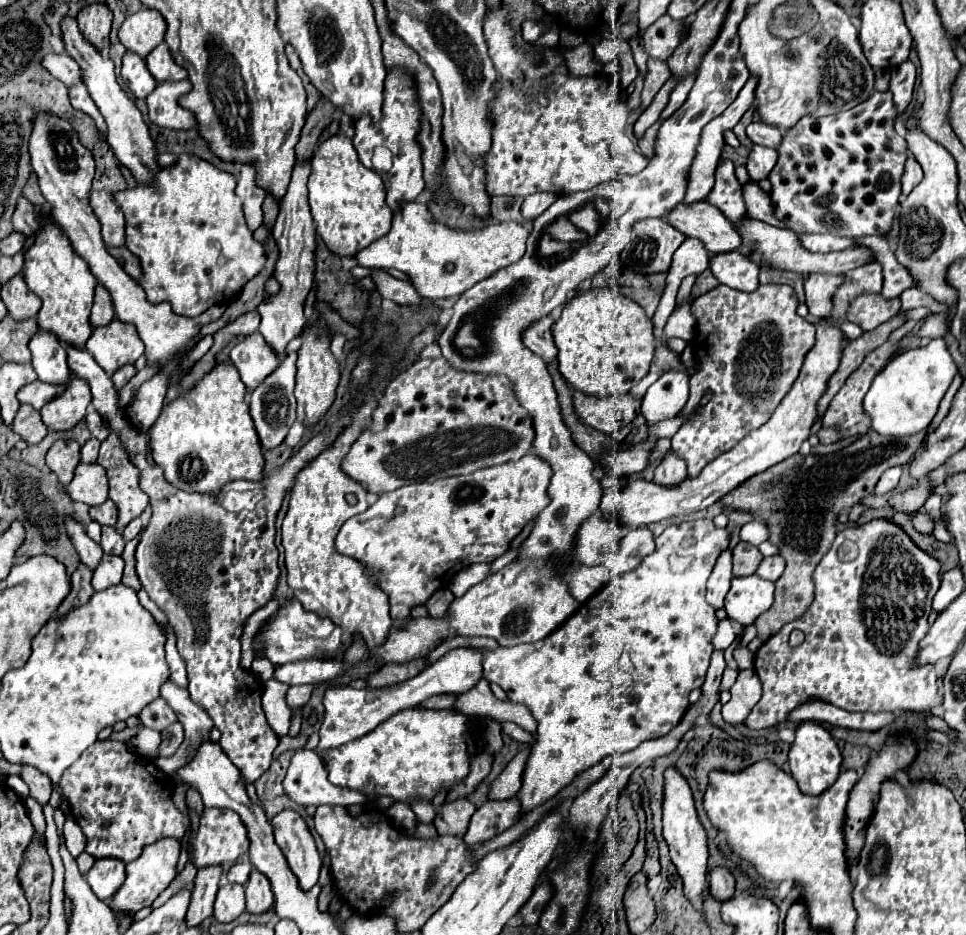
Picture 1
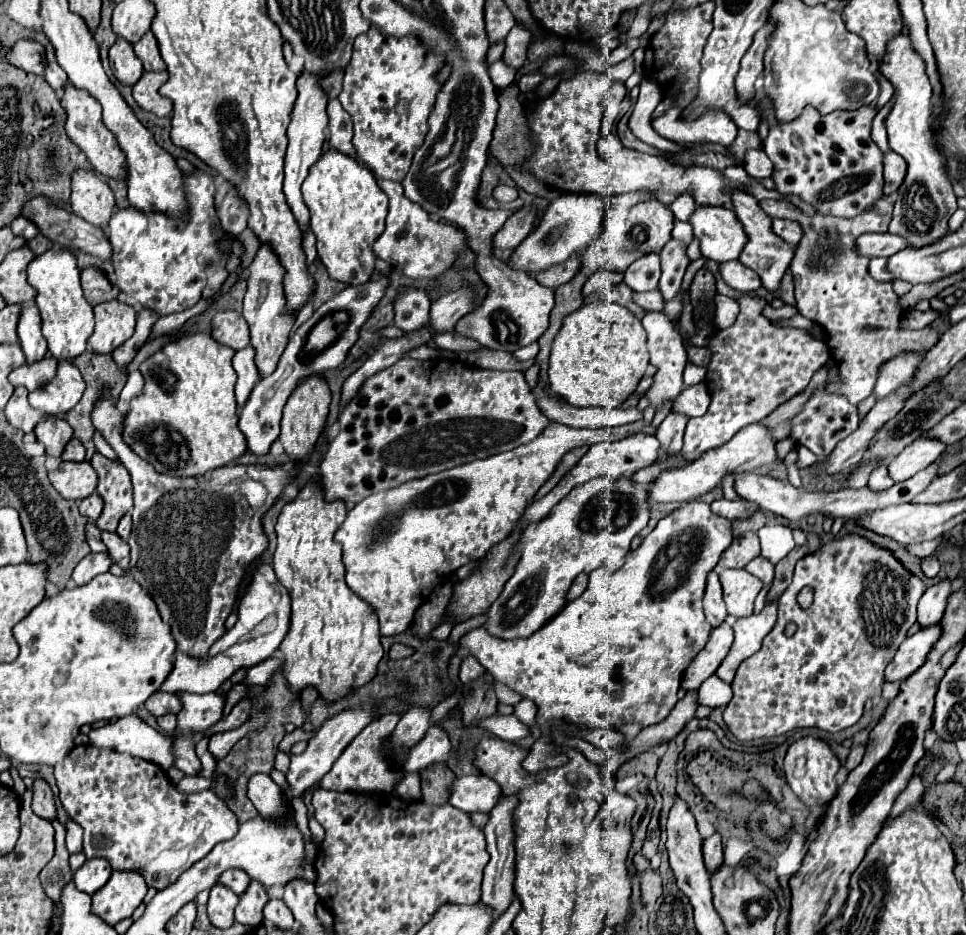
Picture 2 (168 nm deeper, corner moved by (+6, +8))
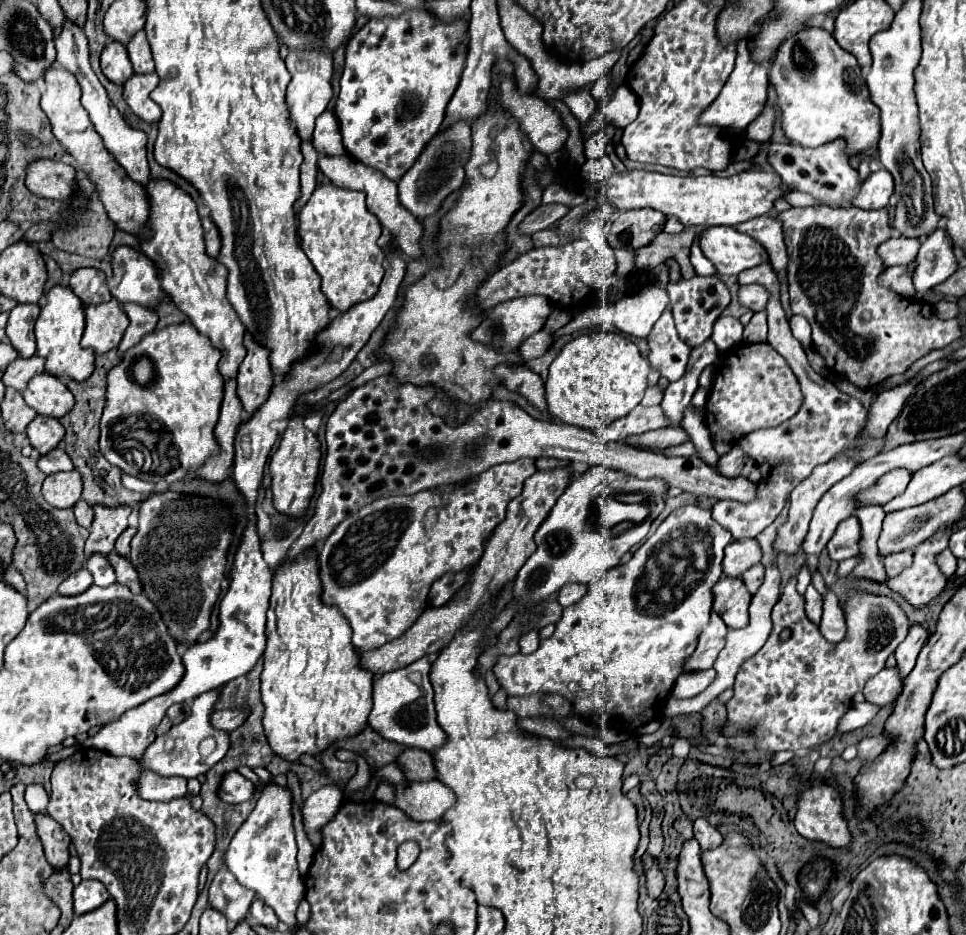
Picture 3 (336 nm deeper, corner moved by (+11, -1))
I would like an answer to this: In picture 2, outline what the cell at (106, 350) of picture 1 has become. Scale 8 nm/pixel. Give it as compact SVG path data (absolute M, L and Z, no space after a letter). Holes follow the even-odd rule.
M110 300L94 308L94 318L96 326L88 344L98 354L112 354L134 334L136 308L118 300Z

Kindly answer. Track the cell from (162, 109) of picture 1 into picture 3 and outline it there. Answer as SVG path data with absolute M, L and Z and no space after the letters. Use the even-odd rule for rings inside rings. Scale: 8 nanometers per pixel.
M149 73L149 75L133 75L123 83L123 99L131 107L131 111L147 121L147 123L157 123L161 119L161 109L157 103L151 101L149 93L159 85L159 75Z

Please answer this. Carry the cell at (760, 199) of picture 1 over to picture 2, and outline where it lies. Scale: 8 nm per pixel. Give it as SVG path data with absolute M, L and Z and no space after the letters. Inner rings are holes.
M884 198L878 200L864 214L844 220L816 214L808 218L800 208L788 200L760 200L760 208L770 218L790 218L806 226L806 236L800 240L792 258L790 270L796 286L796 306L802 316L824 328L826 344L838 364L838 382L826 390L838 392L858 406L872 394L878 366L900 352L930 350L938 342L938 334L930 330L900 330L898 296L892 282L876 282L868 274L868 258L854 252L854 240L864 232L886 232L892 218L892 204ZM876 326L878 330L864 330Z

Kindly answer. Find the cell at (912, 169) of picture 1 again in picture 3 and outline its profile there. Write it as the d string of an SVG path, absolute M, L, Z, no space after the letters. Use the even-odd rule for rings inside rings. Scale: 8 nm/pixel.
M879 169L863 181L861 191L853 199L853 205L859 209L883 209L887 207L891 193L893 193L893 177L889 175L887 169Z

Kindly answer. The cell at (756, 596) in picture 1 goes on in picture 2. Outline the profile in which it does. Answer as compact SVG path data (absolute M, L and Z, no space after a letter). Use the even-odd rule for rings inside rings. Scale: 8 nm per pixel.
M722 570L720 582L722 582L728 614L736 618L750 616L754 610L754 600L764 586L762 580L754 578L746 570Z

